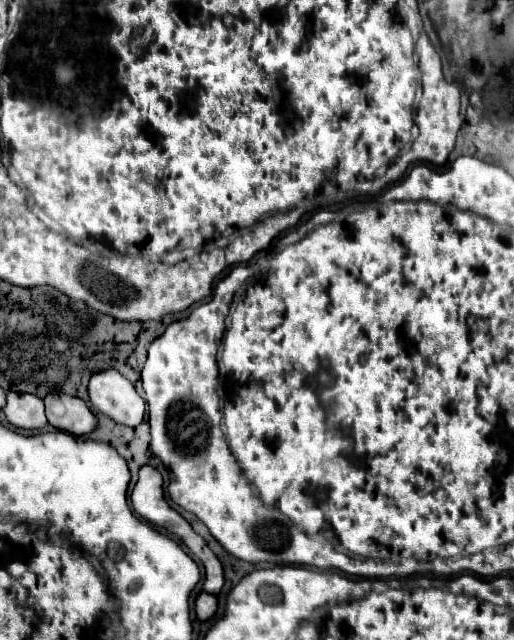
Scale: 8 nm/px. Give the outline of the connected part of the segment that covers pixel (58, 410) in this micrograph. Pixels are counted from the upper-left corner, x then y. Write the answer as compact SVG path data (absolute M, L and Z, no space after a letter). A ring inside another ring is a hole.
M50 394L44 398L48 422L72 436L88 436L96 430L98 420L84 400L68 394Z

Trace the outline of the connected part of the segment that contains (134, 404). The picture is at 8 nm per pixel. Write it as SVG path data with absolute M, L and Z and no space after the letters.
M104 370L90 378L88 386L92 406L124 426L138 426L144 418L144 400L116 370Z

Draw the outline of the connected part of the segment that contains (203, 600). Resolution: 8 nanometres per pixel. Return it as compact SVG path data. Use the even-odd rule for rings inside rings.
M206 592L198 594L198 598L196 598L196 602L194 602L194 610L196 610L196 618L198 618L198 620L208 620L208 618L212 618L212 616L216 614L216 608L218 608L216 596L206 594Z

